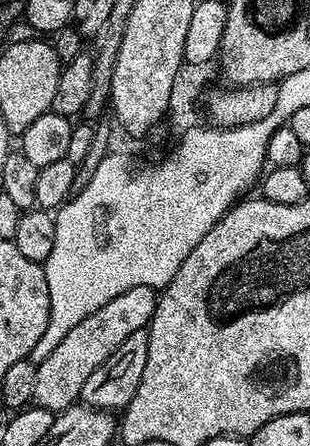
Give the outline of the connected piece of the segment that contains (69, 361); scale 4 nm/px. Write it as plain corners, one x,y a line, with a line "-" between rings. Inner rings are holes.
140,286
123,292
123,296
115,296
115,300
107,300
103,308
91,312
87,320
79,320
59,345
51,351
41,362
36,363
37,375
35,376
35,396
33,402
36,405
54,412
68,409
80,399
83,392
83,384
87,379
131,332
139,332
146,329
153,319
153,313
157,307
158,291
152,286

